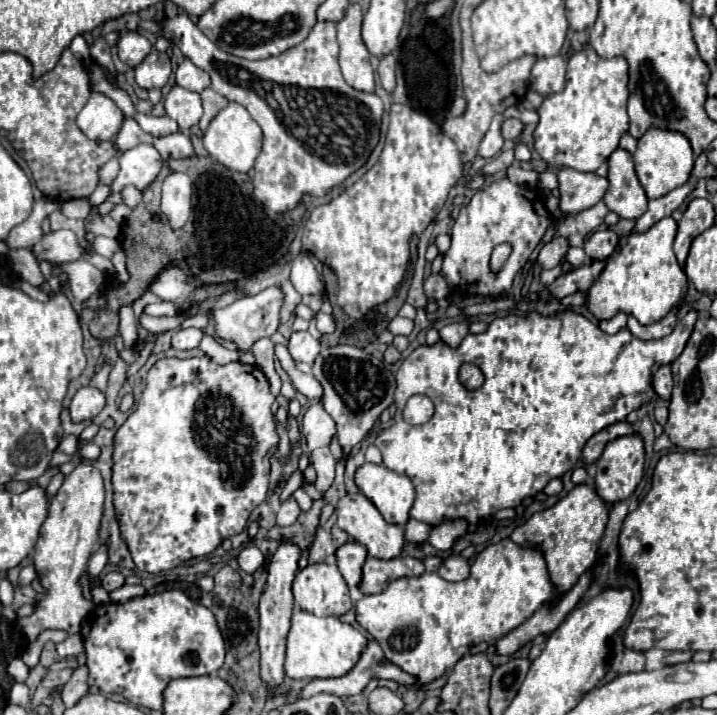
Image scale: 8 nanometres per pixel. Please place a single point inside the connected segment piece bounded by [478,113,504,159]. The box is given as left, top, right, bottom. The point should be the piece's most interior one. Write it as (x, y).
(492, 143)

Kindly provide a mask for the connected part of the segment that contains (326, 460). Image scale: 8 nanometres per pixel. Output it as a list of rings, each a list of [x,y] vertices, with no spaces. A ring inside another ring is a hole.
[[[328,447],[314,449],[312,455],[310,455],[310,463],[316,469],[316,483],[314,483],[314,487],[318,491],[326,491],[332,485],[332,481],[334,481],[334,467],[336,467],[336,461],[334,461],[330,449]]]

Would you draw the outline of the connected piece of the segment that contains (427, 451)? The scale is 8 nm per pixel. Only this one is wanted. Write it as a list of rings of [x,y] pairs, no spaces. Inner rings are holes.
[[[566,311],[562,315],[556,315],[556,317],[542,317],[540,313],[530,313],[528,317],[518,317],[518,315],[508,315],[508,317],[502,317],[502,319],[494,319],[490,323],[490,327],[480,333],[480,335],[468,335],[458,347],[450,347],[446,345],[444,341],[438,341],[434,345],[422,345],[418,349],[414,349],[406,359],[404,363],[400,365],[400,369],[396,371],[396,381],[398,381],[398,389],[396,389],[396,415],[394,415],[394,421],[390,427],[382,429],[380,435],[376,437],[376,447],[380,449],[382,453],[382,459],[384,459],[384,465],[400,475],[406,475],[410,477],[410,481],[414,483],[414,489],[416,489],[416,501],[410,509],[410,517],[430,525],[430,527],[438,527],[446,521],[456,521],[456,519],[466,519],[468,523],[468,533],[474,533],[482,523],[488,525],[488,521],[492,521],[492,515],[500,509],[506,509],[506,507],[518,507],[526,497],[534,497],[536,493],[540,493],[550,479],[554,477],[560,477],[568,471],[572,471],[582,455],[582,449],[586,445],[586,441],[596,435],[598,431],[606,429],[608,425],[614,425],[618,421],[624,421],[626,415],[634,409],[638,409],[640,405],[648,403],[654,395],[654,389],[650,387],[652,385],[652,375],[662,367],[662,365],[668,365],[672,363],[686,347],[686,341],[690,339],[690,333],[694,329],[694,323],[698,319],[698,311],[688,311],[682,321],[678,321],[678,325],[674,327],[674,331],[668,335],[668,337],[662,337],[662,339],[656,339],[656,341],[640,341],[638,337],[634,337],[628,329],[622,329],[618,331],[616,335],[608,335],[604,333],[598,325],[594,325],[592,321],[588,321],[586,317],[578,315],[578,313],[572,313],[572,311]],[[462,363],[474,363],[482,369],[484,373],[484,385],[478,389],[478,391],[468,391],[466,387],[460,385],[458,381],[458,369]],[[412,395],[426,395],[432,399],[434,403],[434,415],[428,423],[422,423],[422,425],[410,425],[404,421],[402,417],[402,411],[404,411],[404,405],[406,401],[412,397]]]

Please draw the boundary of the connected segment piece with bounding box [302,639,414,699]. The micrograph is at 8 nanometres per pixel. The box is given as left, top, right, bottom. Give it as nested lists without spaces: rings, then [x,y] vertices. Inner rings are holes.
[[[368,639],[358,663],[342,677],[336,677],[336,679],[314,679],[310,681],[306,687],[304,687],[304,693],[302,697],[312,697],[312,695],[318,695],[318,693],[332,693],[332,695],[338,695],[338,697],[350,697],[350,695],[358,695],[366,685],[368,681],[376,677],[376,679],[392,679],[400,685],[404,683],[412,683],[414,679],[410,675],[406,675],[402,669],[394,667],[394,665],[388,665],[384,661],[384,655],[382,655],[382,649],[380,645],[374,641],[374,639]]]

